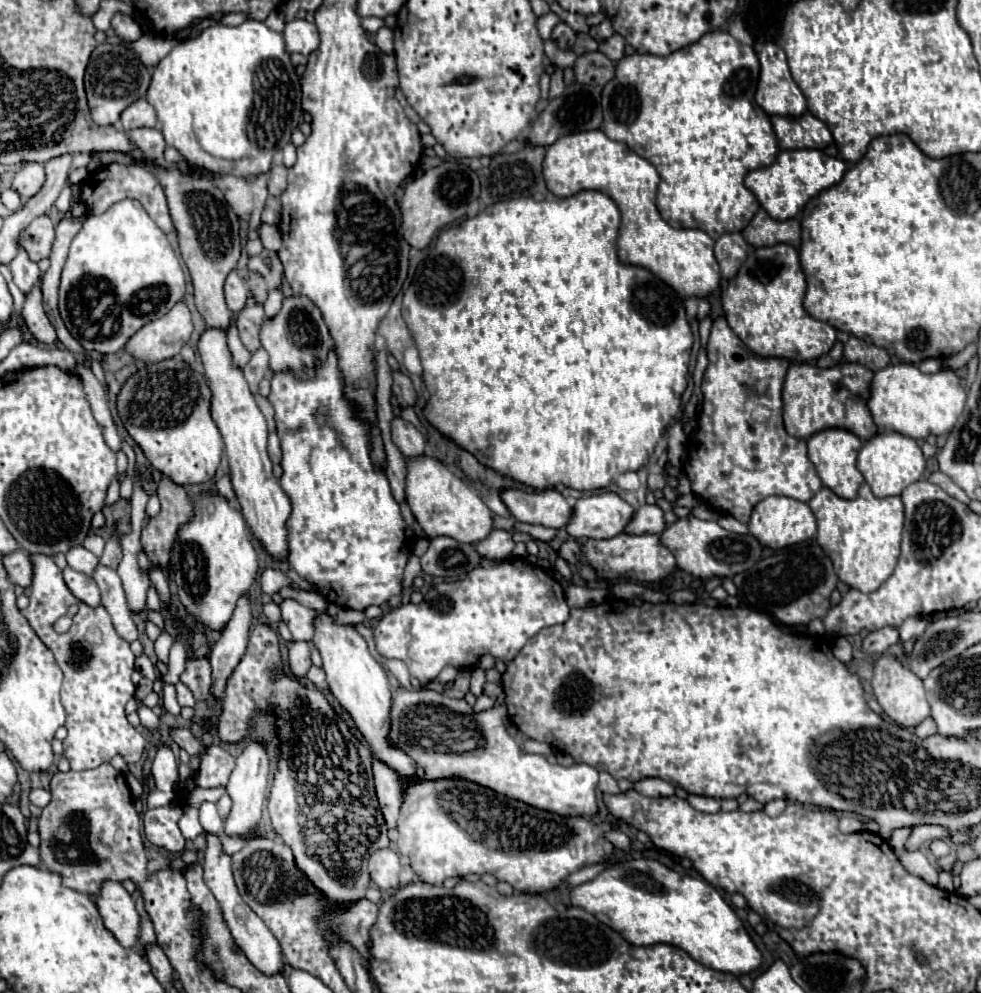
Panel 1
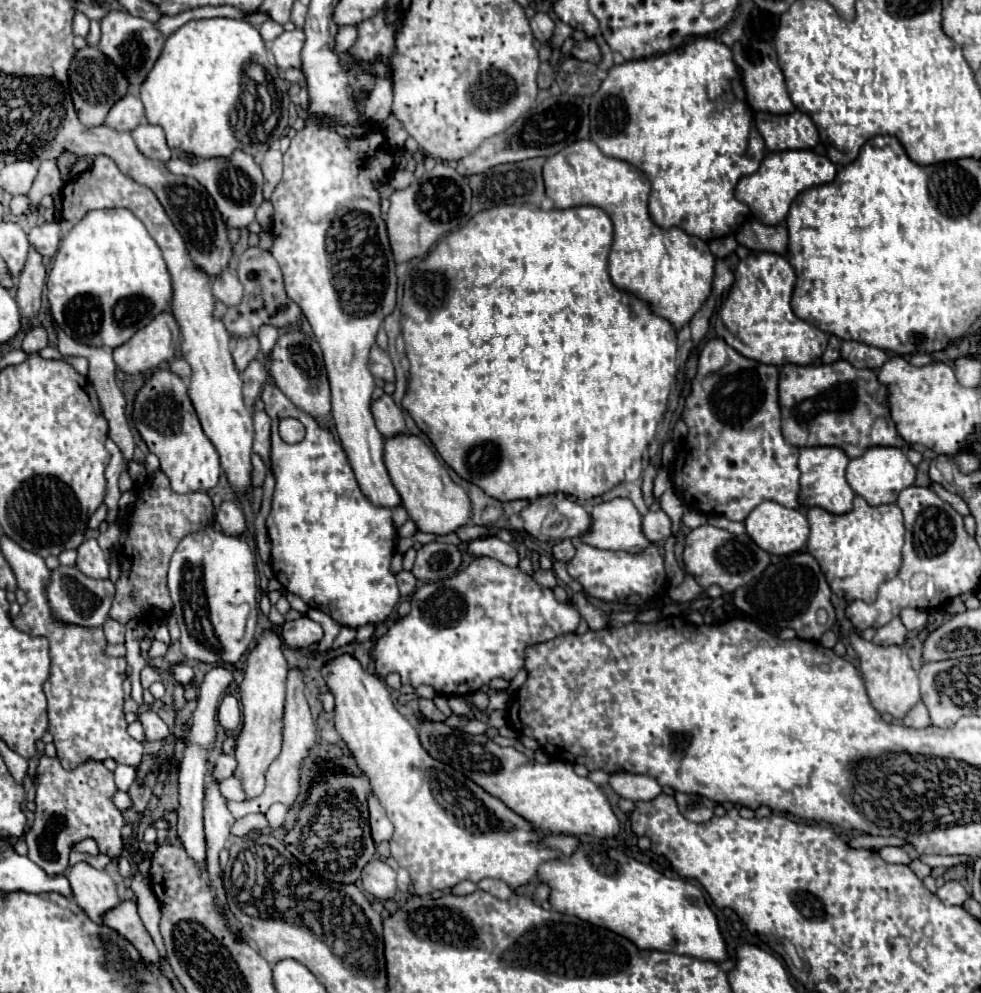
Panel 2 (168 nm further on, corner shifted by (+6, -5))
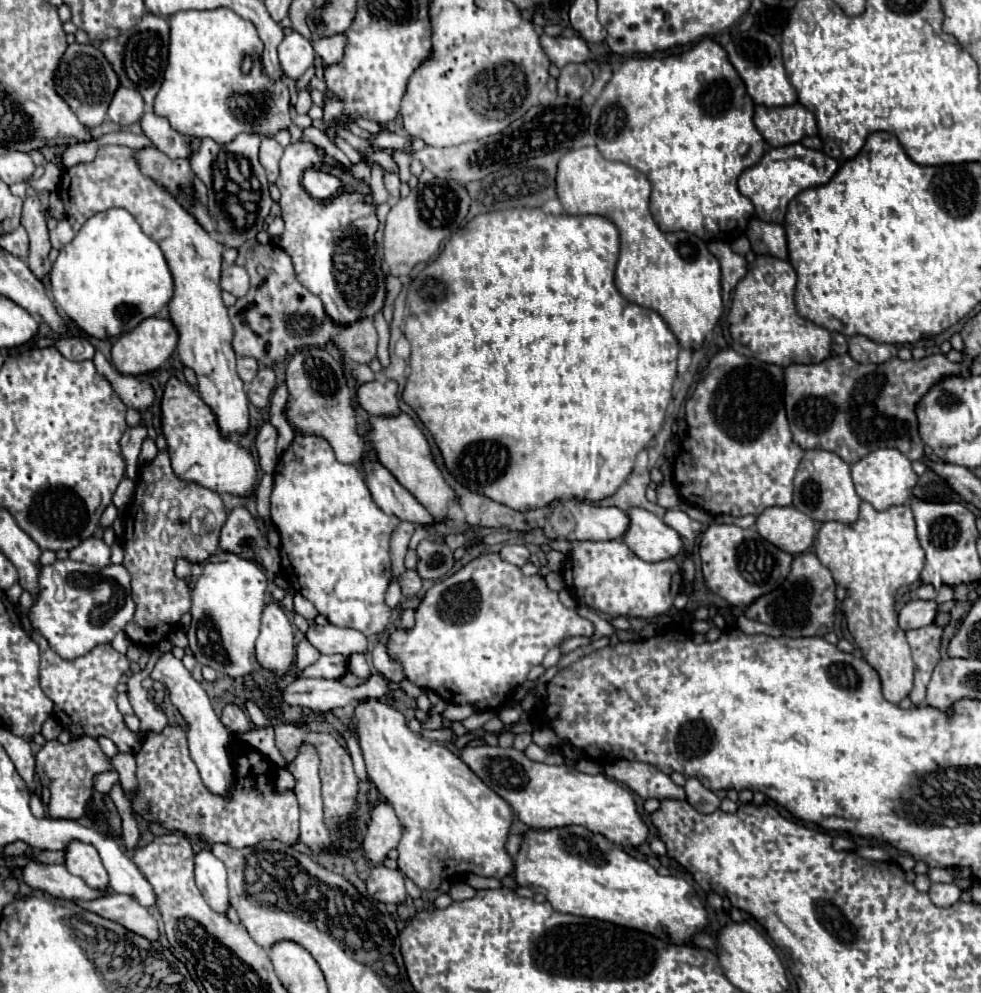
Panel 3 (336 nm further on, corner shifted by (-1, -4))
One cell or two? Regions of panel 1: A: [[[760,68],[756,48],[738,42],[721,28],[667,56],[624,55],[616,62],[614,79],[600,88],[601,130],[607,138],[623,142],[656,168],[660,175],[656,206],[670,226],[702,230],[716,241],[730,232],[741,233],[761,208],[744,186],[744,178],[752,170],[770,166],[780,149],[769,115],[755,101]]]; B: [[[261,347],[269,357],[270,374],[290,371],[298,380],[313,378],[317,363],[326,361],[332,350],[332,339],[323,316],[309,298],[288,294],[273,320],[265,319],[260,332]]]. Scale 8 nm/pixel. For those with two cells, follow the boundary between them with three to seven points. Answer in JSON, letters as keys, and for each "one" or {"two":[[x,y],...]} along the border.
{"A":"one","B":"one"}

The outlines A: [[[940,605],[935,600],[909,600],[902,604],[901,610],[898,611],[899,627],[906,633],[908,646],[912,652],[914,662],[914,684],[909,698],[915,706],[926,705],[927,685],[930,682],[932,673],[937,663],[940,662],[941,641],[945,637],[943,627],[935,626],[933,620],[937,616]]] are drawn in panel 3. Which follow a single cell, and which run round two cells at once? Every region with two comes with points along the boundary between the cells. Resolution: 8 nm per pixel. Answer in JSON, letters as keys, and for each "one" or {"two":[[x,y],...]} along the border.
{"A":{"two":[[932,623],[909,629],[906,633]]}}

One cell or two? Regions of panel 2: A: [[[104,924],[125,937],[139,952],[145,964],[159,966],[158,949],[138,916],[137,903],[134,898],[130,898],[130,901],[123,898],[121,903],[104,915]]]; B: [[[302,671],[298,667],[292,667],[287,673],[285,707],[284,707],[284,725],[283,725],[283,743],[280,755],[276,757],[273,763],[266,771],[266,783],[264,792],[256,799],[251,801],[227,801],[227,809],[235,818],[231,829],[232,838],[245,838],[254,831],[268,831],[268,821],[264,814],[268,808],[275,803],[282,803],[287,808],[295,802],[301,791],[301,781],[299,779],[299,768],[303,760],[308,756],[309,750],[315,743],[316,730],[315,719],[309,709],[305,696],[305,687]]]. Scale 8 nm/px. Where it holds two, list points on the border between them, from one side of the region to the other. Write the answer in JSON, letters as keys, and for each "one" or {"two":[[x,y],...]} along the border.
{"A":"one","B":{"two":[[263,814],[246,814],[235,820]]}}

